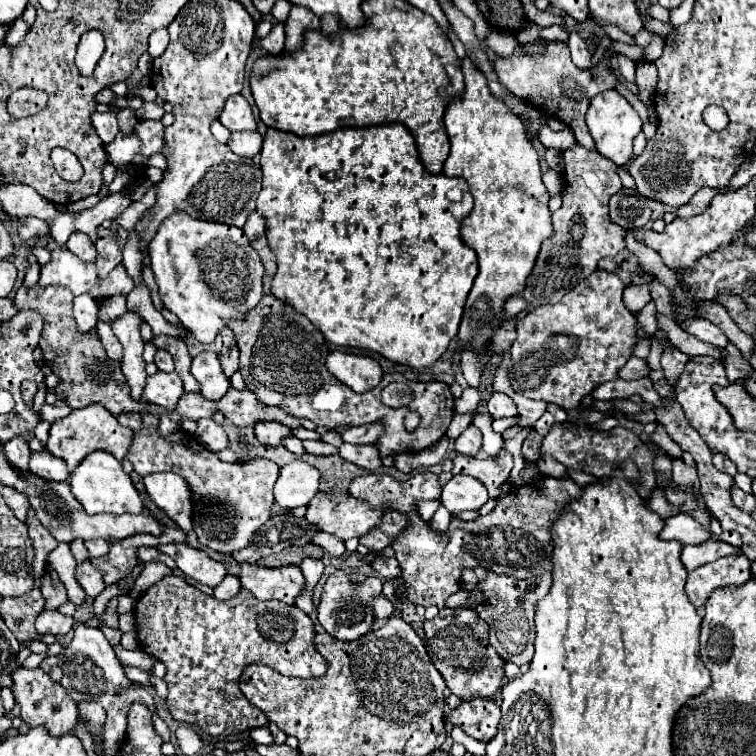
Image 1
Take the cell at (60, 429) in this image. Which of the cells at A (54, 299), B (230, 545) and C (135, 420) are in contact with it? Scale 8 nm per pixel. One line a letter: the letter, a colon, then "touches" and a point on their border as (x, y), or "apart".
A: touches (97, 403)
B: touches (130, 444)
C: touches (124, 426)

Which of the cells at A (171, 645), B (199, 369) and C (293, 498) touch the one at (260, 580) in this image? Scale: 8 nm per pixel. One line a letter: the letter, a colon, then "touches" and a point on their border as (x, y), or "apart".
A: touches (268, 599)
B: apart
C: apart

